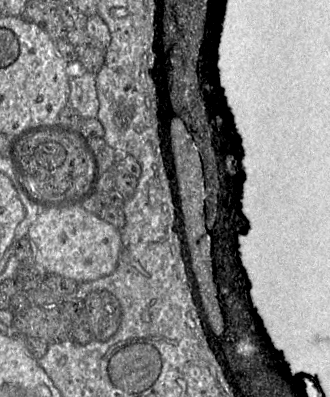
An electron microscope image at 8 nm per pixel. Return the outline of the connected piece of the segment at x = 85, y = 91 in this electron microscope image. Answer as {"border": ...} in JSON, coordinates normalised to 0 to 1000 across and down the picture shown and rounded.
{"border":[[[212,161],[209,264],[236,282],[248,300],[294,297],[300,252],[288,189],[248,176],[236,161]]]}

